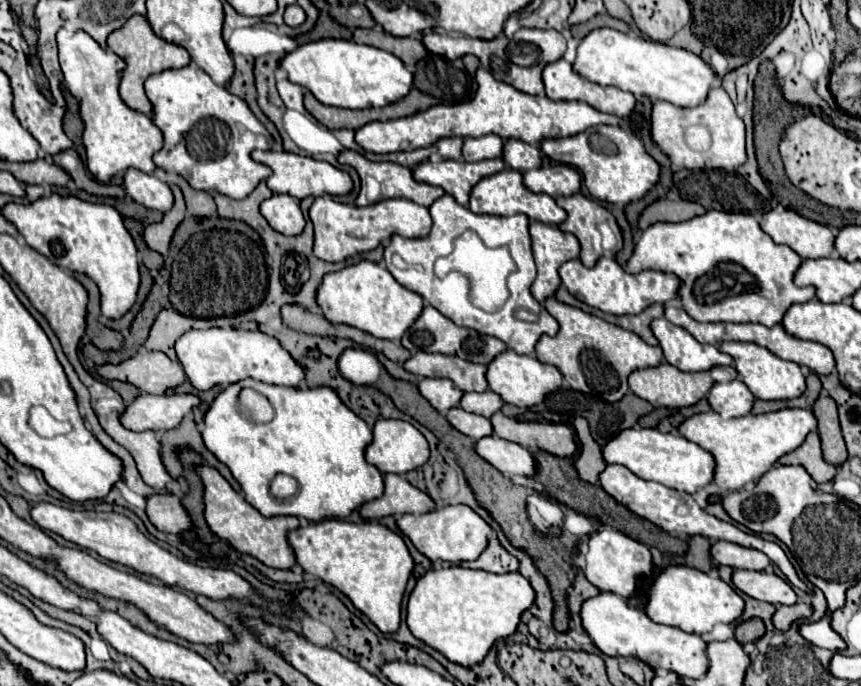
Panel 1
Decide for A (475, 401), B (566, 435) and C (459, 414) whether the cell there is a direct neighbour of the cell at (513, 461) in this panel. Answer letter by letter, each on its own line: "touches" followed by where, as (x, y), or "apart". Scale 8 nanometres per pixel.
A: apart
B: touches (511, 441)
C: touches (484, 436)

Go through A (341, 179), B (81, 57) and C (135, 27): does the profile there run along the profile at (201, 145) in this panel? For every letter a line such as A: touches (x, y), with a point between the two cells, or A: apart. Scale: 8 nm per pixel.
A: touches (260, 162)
B: touches (162, 144)
C: touches (155, 73)

